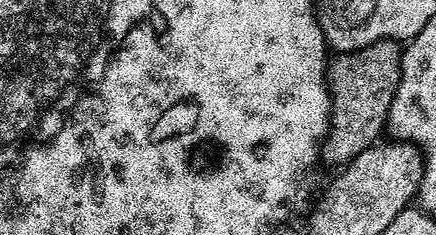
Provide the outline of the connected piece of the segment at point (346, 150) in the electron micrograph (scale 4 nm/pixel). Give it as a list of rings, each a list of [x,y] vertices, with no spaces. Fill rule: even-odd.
[[[382,39],[360,51],[348,51],[334,56],[327,64],[327,92],[331,95],[331,127],[321,144],[321,159],[325,164],[346,165],[357,153],[380,142],[387,127],[387,114],[399,88],[403,52],[393,39]]]

